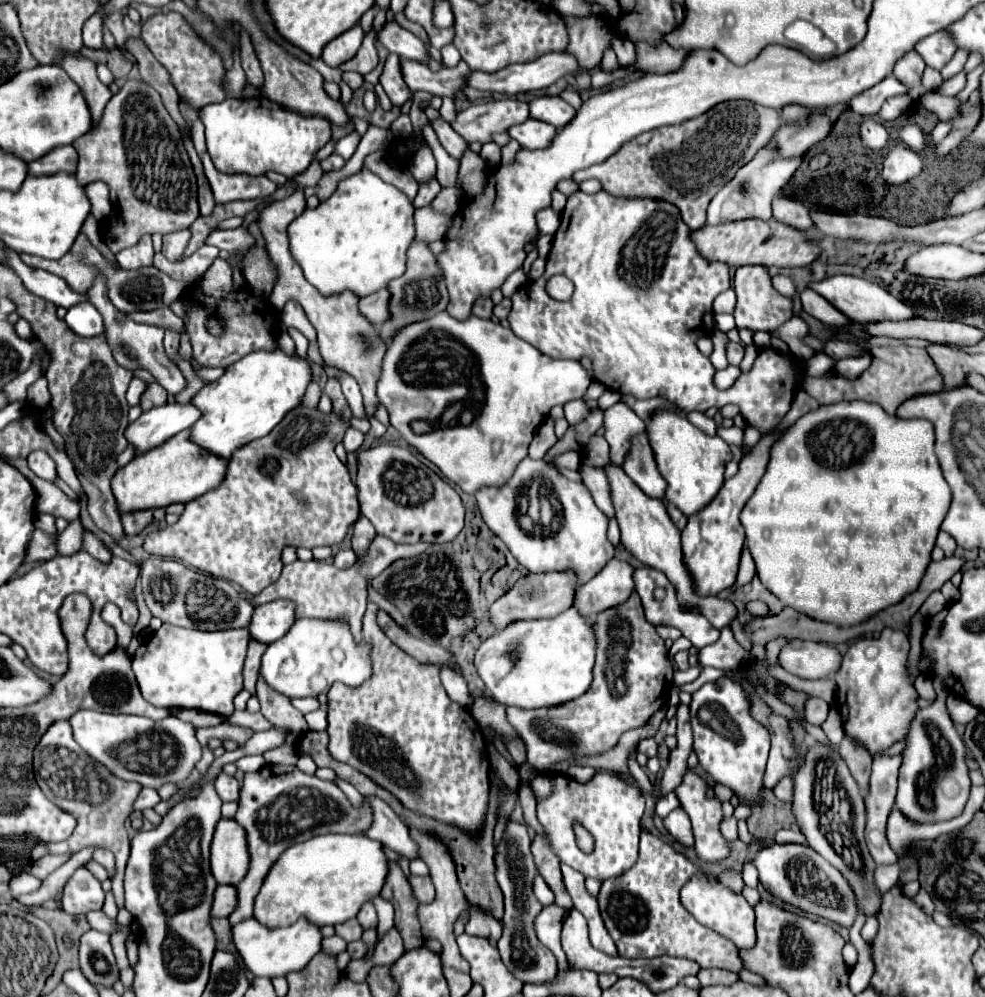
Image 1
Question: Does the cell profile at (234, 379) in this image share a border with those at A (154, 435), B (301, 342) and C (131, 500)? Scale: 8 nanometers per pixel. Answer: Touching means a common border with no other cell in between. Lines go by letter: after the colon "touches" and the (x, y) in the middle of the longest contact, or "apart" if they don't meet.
A: touches (199, 410)
B: touches (299, 354)
C: touches (206, 448)

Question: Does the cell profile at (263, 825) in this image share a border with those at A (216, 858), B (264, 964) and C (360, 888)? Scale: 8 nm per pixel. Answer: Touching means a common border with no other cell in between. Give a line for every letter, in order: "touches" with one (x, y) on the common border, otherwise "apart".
A: touches (246, 848)
B: touches (242, 920)
C: touches (288, 848)

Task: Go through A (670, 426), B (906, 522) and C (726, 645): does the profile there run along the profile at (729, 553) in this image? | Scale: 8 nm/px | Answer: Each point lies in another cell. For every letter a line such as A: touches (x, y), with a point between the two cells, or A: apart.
A: touches (709, 501)
B: touches (755, 489)
C: apart

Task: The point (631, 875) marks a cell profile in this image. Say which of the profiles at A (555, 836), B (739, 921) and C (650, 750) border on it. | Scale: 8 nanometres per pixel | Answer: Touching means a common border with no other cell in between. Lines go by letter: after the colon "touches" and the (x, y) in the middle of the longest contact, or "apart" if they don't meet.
A: touches (633, 865)
B: touches (697, 919)
C: apart

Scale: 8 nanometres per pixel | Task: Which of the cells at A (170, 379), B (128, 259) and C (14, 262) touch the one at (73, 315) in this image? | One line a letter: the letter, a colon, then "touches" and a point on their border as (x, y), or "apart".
A: touches (99, 314)
B: apart
C: touches (78, 304)

